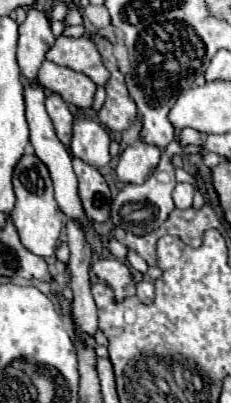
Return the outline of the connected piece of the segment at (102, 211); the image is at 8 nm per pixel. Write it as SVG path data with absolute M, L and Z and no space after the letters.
M74 158L74 172L78 176L78 192L86 212L86 218L92 224L102 224L110 216L112 194L104 176L90 164Z

